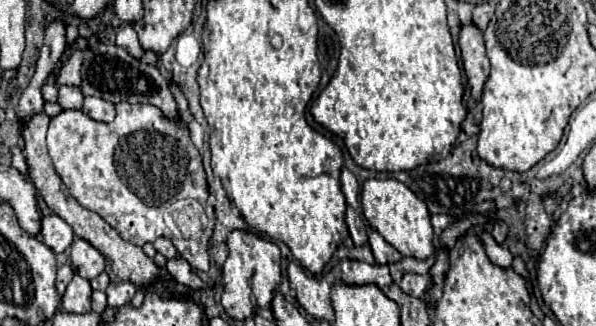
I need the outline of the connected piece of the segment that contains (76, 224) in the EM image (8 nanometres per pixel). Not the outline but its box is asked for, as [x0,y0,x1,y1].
[20,112,170,286]

